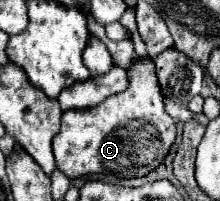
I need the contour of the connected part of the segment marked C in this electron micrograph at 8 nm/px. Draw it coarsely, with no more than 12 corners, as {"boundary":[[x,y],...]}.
{"boundary":[[150,56],[128,88],[66,110],[68,176],[146,176],[176,140]]}

